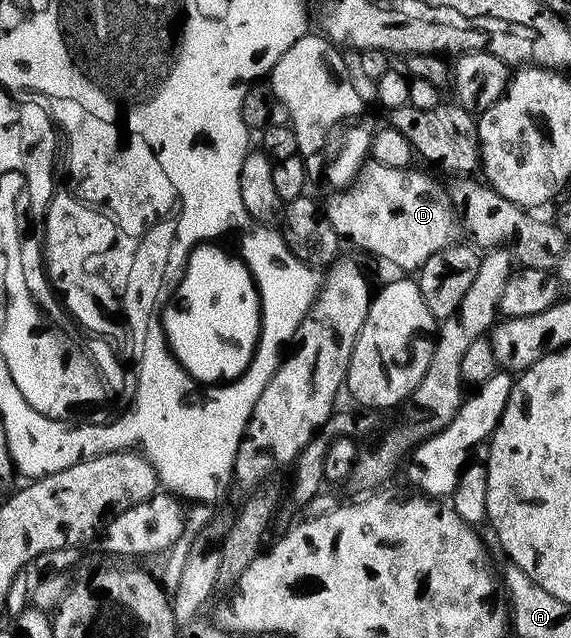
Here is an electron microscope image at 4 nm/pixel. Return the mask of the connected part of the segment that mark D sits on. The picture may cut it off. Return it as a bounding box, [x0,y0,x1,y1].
[322,162,458,273]

